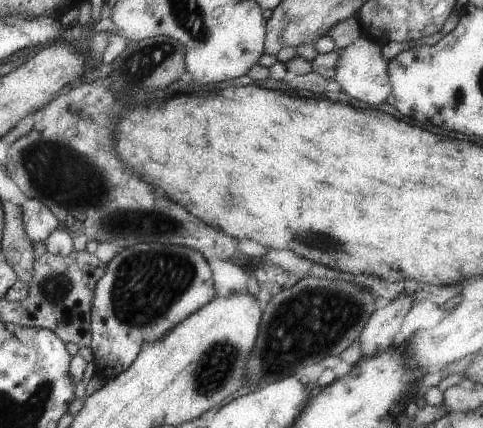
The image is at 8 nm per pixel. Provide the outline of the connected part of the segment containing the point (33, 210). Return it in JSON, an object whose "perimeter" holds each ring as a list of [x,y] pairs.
{"perimeter":[[[26,198],[21,205],[28,238],[35,244],[45,242],[61,227],[58,217],[40,199]]]}

